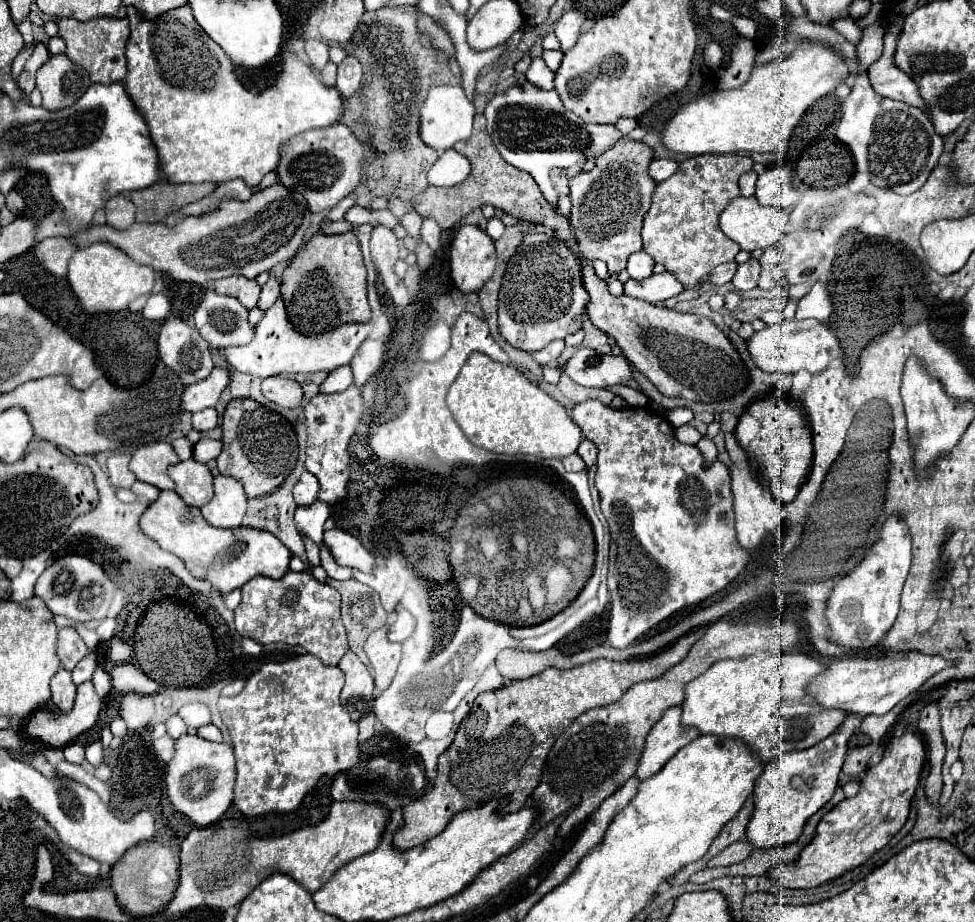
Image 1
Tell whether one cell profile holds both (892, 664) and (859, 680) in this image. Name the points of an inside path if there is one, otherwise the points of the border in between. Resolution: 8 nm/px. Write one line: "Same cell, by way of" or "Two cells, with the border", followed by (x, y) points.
Same cell, by way of (886, 664)

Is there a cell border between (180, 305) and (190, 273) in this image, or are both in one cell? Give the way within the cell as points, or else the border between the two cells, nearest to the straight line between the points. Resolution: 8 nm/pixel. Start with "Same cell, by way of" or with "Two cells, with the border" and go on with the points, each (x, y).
Two cells, with the border (168, 279), (180, 281), (181, 283), (195, 283), (196, 285), (200, 285), (202, 288), (204, 288)

